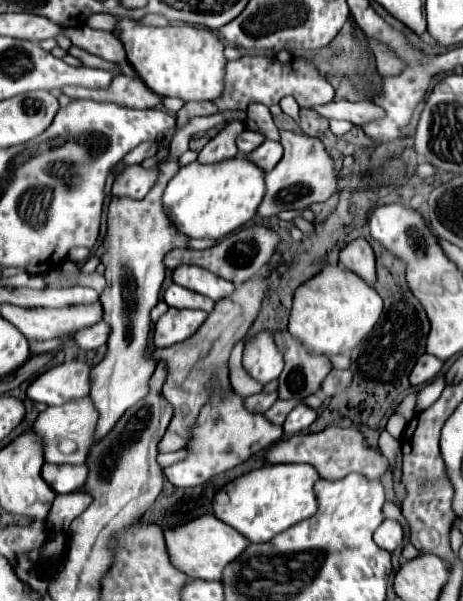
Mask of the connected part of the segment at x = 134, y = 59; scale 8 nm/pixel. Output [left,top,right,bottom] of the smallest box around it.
[118,18,228,102]

